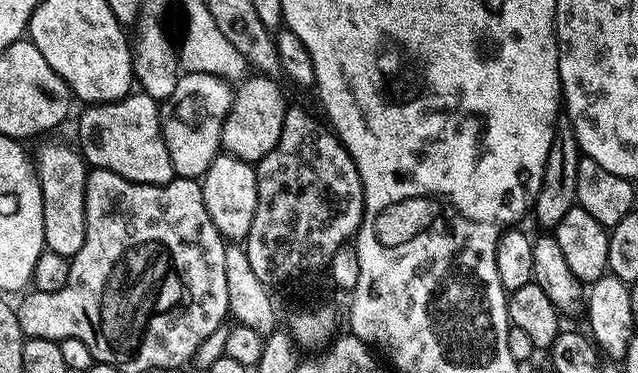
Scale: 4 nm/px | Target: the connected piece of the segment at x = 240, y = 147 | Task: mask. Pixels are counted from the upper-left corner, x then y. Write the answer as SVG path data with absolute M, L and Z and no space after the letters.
M259 74L249 75L239 83L233 95L232 109L223 126L221 140L221 147L229 155L251 163L266 158L266 154L278 146L278 138L282 138L284 119L289 110L289 105L284 104L284 92L280 86L269 76Z

